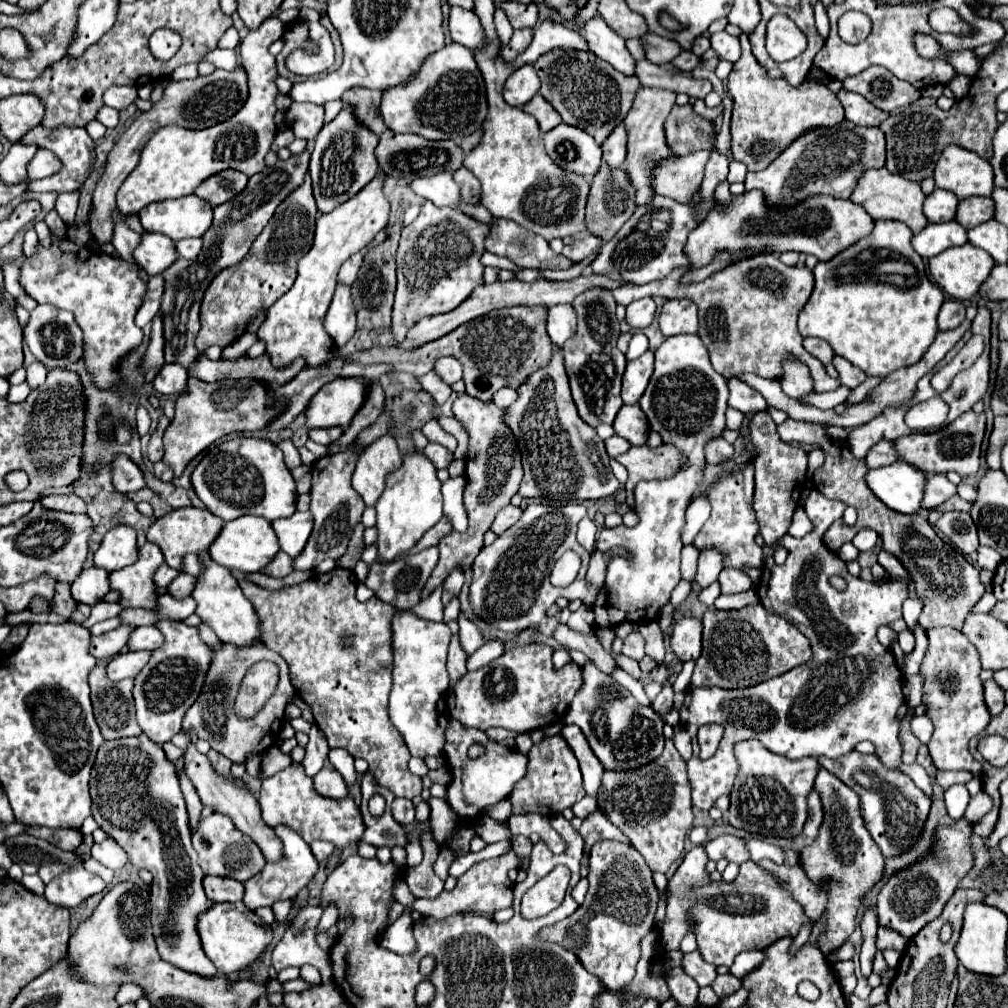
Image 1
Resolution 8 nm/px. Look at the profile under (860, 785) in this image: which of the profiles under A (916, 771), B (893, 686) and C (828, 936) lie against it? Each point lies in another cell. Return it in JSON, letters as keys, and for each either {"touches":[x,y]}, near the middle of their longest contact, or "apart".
{"A":{"touches":[916,785]},"B":{"touches":[883,764]},"C":{"touches":[858,808]}}

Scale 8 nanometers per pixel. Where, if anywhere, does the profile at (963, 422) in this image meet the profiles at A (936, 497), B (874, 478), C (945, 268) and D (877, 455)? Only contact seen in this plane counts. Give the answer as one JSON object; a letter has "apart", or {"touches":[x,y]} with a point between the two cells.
{"A":{"touches":[935,473]},"B":{"touches":[912,465]},"C":"apart","D":{"touches":[894,450]}}

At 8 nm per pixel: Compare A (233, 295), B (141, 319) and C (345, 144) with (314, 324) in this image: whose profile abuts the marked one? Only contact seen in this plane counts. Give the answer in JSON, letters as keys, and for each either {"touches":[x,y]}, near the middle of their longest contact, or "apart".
{"A":{"touches":[297,266]},"B":"apart","C":{"touches":[352,196]}}

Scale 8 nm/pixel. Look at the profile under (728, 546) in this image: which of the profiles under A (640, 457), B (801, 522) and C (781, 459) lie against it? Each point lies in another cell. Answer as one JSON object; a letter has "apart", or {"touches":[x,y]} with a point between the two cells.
{"A":"apart","B":"apart","C":{"touches":[754,500]}}

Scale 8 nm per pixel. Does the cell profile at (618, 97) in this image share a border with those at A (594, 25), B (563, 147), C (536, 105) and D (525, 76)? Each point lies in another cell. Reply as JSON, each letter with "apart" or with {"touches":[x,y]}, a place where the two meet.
{"A":{"touches":[609,63]},"B":{"touches":[582,130]},"C":{"touches":[551,105]},"D":{"touches":[538,77]}}

